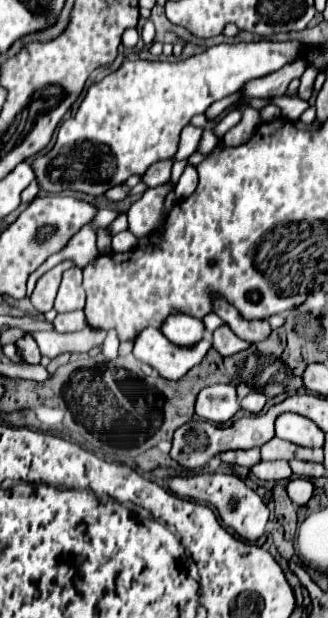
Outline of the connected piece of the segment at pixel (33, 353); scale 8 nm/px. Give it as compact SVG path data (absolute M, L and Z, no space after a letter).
M25 335L25 339L21 339L21 341L17 341L17 347L19 347L19 351L21 351L21 355L23 355L23 359L27 361L27 363L33 363L33 365L37 365L39 363L39 347L37 347L37 343L33 341L33 337L31 335Z

